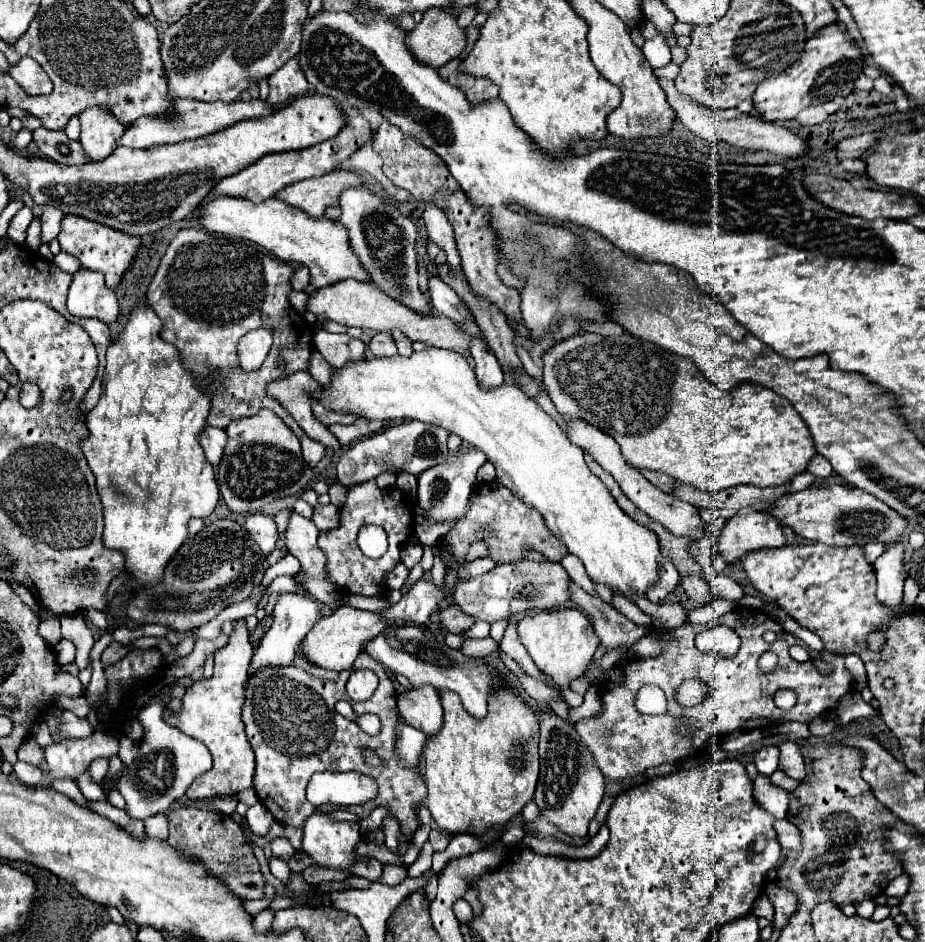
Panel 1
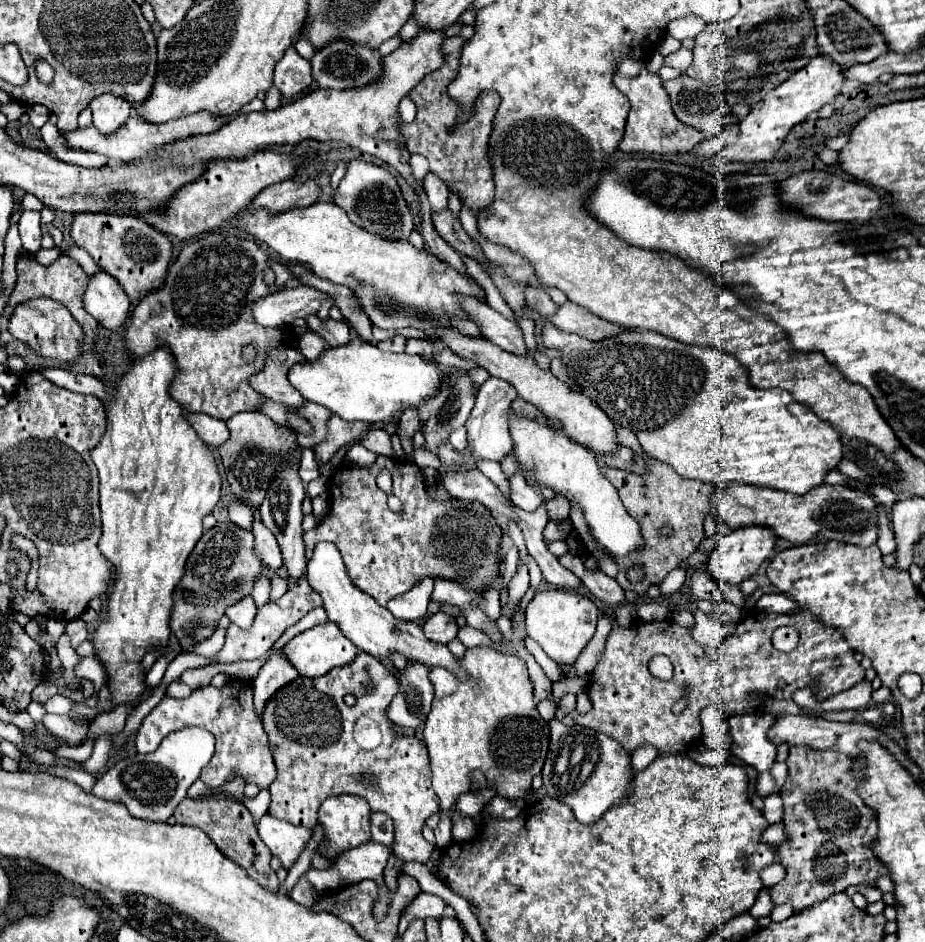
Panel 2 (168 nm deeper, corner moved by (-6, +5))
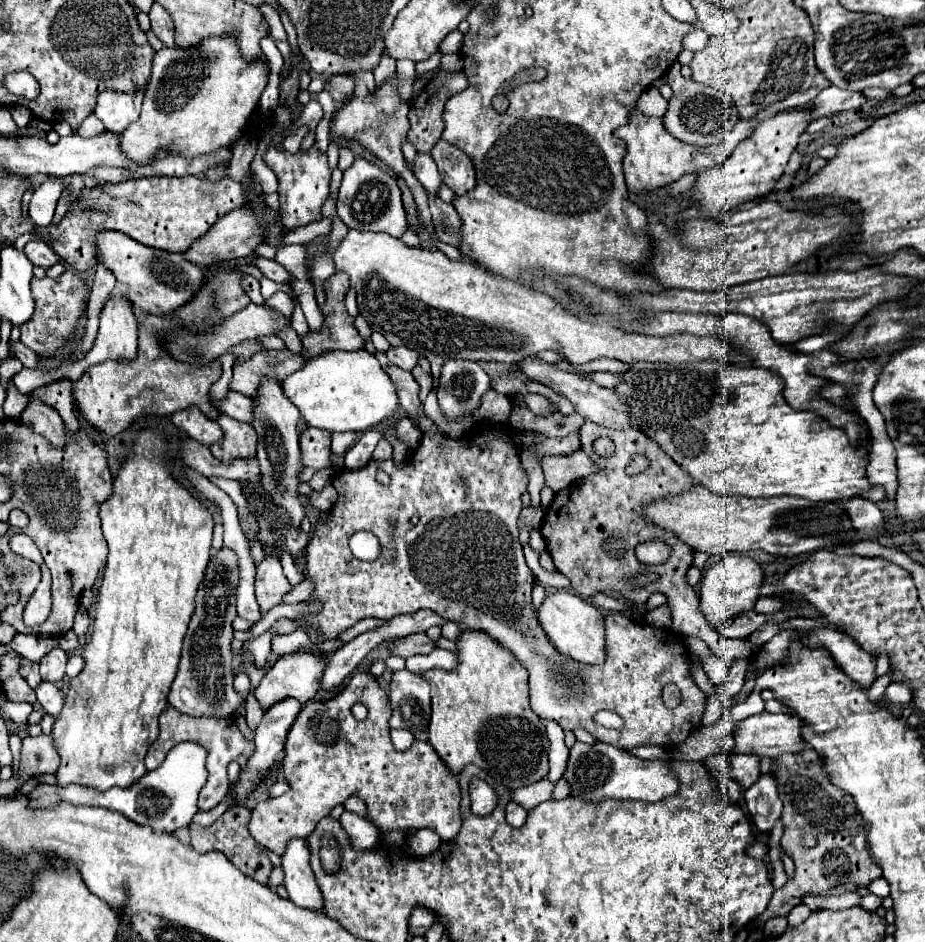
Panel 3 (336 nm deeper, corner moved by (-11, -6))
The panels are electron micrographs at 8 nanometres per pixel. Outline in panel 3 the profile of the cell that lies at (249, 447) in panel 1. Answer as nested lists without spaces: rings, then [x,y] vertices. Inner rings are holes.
[[[224,414],[216,418],[220,424],[224,438],[218,444],[212,444],[210,450],[216,458],[228,462],[234,458],[252,458],[256,456],[256,432],[252,432],[252,426],[246,422],[232,420]]]

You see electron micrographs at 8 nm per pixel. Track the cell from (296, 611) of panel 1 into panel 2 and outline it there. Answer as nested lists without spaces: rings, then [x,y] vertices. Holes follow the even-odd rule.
[[[283,647],[273,649],[269,659],[265,661],[265,665],[259,669],[257,677],[253,679],[257,715],[263,713],[263,705],[267,703],[267,697],[271,697],[271,693],[275,693],[275,689],[283,687],[287,681],[291,681],[291,679],[295,681],[295,677],[299,677],[299,673],[291,665],[291,661],[287,661]]]

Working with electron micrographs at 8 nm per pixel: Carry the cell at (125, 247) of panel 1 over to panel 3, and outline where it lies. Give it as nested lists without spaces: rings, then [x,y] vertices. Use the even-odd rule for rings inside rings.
[[[100,232],[96,246],[100,252],[98,262],[108,266],[116,274],[118,282],[128,284],[130,302],[146,314],[170,316],[190,302],[204,284],[204,270],[184,260],[182,254],[148,248],[120,232]]]

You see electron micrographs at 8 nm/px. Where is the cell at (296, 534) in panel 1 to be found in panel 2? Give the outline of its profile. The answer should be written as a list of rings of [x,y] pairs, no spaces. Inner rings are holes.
[[[317,543],[313,549],[313,555],[307,563],[307,583],[311,585],[313,591],[317,591],[323,597],[323,607],[327,611],[329,621],[335,621],[341,625],[343,635],[351,639],[361,651],[385,659],[391,653],[401,653],[407,661],[415,661],[425,665],[427,669],[433,667],[443,667],[461,681],[469,681],[469,673],[461,667],[459,659],[447,649],[445,643],[437,643],[425,637],[423,625],[415,621],[399,621],[395,619],[385,607],[381,607],[375,599],[371,599],[367,593],[363,593],[359,587],[353,585],[345,563],[341,559],[339,549],[333,543]]]

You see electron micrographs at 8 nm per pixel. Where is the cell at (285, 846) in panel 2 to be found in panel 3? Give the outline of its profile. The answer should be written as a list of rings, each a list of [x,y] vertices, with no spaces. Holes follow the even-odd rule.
[[[304,838],[288,842],[288,848],[282,856],[282,870],[286,874],[284,886],[296,906],[308,910],[324,908],[324,896],[314,880],[314,872],[310,868],[310,852]]]

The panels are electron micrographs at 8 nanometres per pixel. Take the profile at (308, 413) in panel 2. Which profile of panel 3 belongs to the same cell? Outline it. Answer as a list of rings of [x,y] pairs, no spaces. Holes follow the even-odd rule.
[[[228,392],[226,398],[222,400],[214,400],[210,394],[208,394],[208,400],[210,404],[220,412],[220,414],[226,414],[234,420],[240,420],[240,422],[250,422],[252,420],[252,400],[240,392]]]

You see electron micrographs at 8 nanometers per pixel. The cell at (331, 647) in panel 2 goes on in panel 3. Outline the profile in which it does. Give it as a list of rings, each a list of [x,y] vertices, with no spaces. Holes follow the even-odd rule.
[[[312,654],[284,656],[272,666],[272,670],[268,670],[264,674],[258,688],[254,688],[252,694],[258,700],[262,712],[266,712],[268,708],[272,708],[274,704],[278,704],[278,702],[282,702],[286,698],[294,698],[300,704],[306,704],[306,702],[316,698],[316,692],[320,688],[320,676],[324,674],[324,668],[326,668],[326,662],[322,658],[318,658],[318,656],[312,656]]]

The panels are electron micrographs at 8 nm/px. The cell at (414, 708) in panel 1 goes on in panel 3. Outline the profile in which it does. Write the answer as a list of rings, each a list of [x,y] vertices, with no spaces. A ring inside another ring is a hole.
[[[398,670],[388,688],[392,708],[390,728],[404,728],[420,734],[430,724],[430,684],[408,670]]]

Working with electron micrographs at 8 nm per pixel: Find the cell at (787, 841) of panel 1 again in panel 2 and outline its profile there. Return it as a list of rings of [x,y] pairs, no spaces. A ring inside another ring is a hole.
[[[773,823],[773,825],[769,825],[767,829],[765,829],[765,833],[763,833],[763,841],[767,841],[767,843],[771,843],[771,845],[781,845],[783,841],[787,839],[787,833],[785,833],[785,825],[783,823]]]

